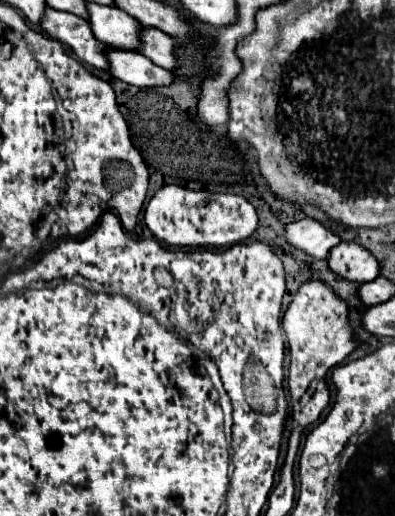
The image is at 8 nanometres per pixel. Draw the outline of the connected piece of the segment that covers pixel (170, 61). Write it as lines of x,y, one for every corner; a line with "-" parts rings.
143,28
141,32
141,54
153,60
157,66
167,70
175,70
179,66
179,58
175,54
175,40
157,28

